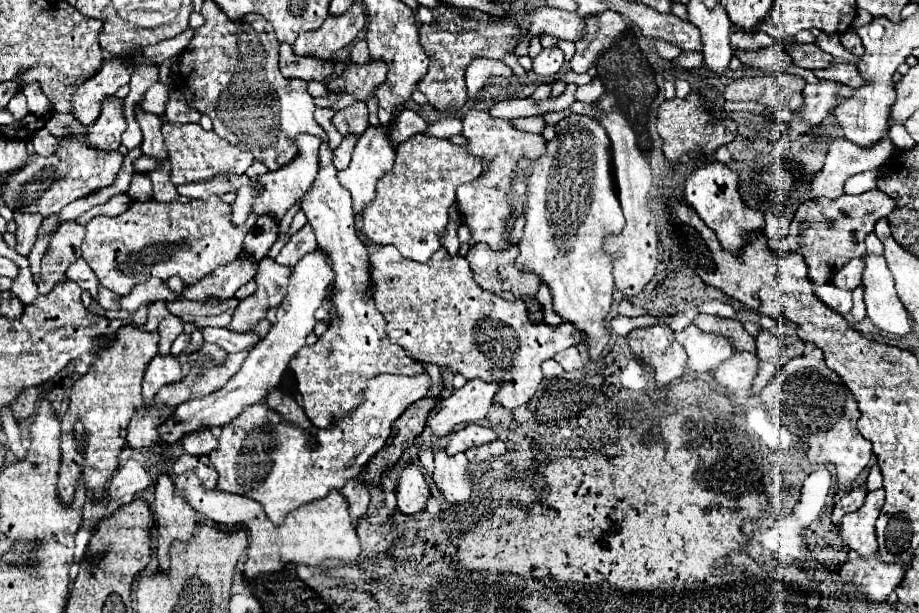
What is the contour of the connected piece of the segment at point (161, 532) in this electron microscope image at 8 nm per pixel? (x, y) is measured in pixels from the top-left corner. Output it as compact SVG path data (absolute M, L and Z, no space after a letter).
M158 476L154 490L154 522L156 522L156 554L160 560L160 570L170 570L168 550L172 542L186 542L194 536L198 516L188 506L188 502L176 496L176 488L168 476Z

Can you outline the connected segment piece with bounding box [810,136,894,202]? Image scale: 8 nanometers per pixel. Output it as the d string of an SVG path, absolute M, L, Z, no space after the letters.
M882 136L882 140L878 144L874 144L874 148L858 148L854 144L850 144L850 140L846 138L834 138L830 140L828 144L828 150L826 150L826 160L824 160L824 166L820 172L816 172L816 176L812 176L812 182L810 182L810 200L820 200L820 198L828 198L828 200L836 200L838 196L842 196L842 188L844 188L844 182L860 172L868 172L868 170L874 170L878 166L882 166L890 154L894 150L894 142L890 136Z

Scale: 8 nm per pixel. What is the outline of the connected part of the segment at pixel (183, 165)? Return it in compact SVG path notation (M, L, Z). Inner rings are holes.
M166 122L162 126L164 142L168 148L168 160L172 164L170 180L172 184L188 184L188 182L202 182L212 180L218 174L244 174L248 166L254 162L250 152L232 146L230 142L222 140L214 130L204 130L200 124L172 124Z

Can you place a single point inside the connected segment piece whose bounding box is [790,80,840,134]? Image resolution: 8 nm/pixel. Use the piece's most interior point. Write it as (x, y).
(820, 98)

